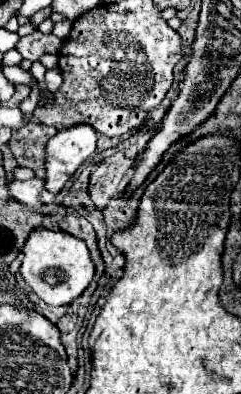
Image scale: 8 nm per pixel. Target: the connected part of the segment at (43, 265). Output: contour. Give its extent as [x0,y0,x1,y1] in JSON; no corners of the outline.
[19,227,95,307]

